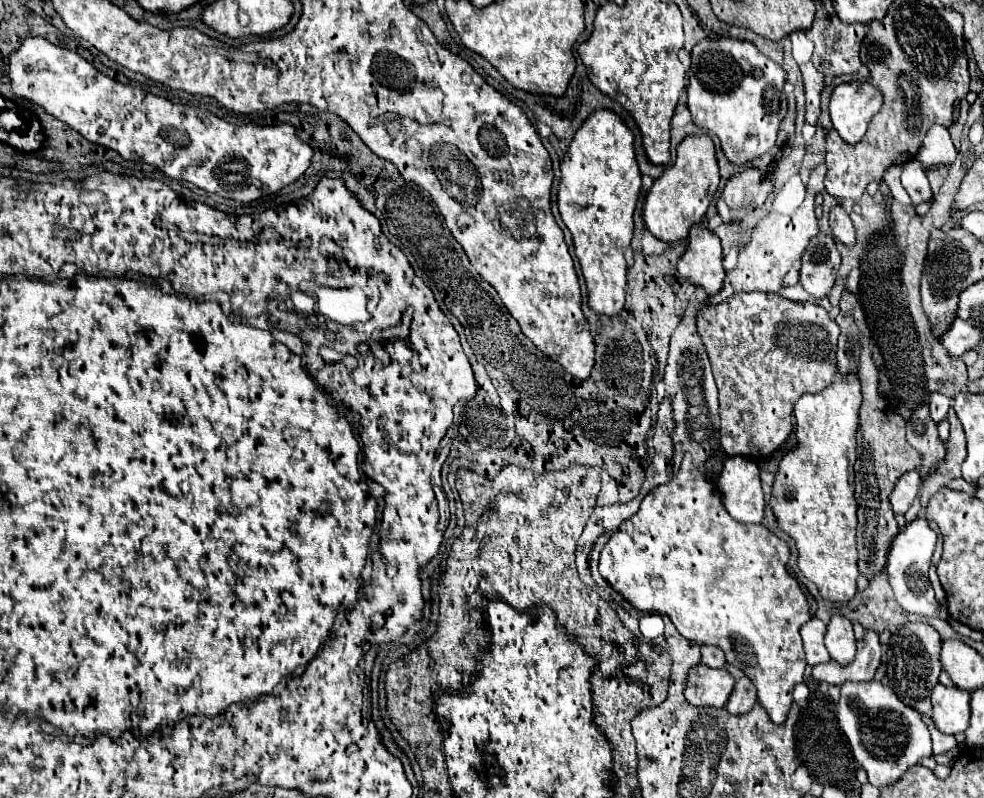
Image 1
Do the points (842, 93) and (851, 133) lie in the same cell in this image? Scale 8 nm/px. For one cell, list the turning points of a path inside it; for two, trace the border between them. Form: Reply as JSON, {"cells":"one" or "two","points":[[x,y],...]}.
{"cells":"one","points":[[852,132]]}

